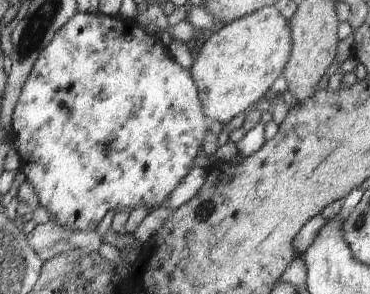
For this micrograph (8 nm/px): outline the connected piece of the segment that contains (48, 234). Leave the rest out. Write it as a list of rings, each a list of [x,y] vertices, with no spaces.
[[[55,221],[37,225],[26,235],[26,239],[43,262],[75,249],[97,255],[103,243],[103,238],[96,231],[70,231],[67,227],[61,229],[61,225]]]

